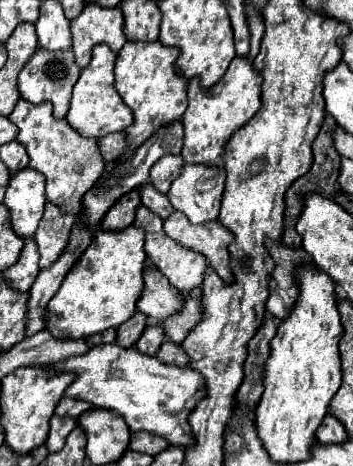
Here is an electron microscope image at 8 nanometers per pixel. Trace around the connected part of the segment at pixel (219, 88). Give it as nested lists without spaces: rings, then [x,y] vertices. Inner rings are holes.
[[[235,56],[225,72],[225,76],[213,84],[211,88],[203,88],[199,78],[189,80],[189,106],[183,114],[185,126],[185,144],[183,144],[183,160],[189,164],[205,164],[205,166],[223,166],[223,150],[231,134],[243,126],[253,114],[261,108],[261,84],[263,78],[249,62],[249,58]]]

